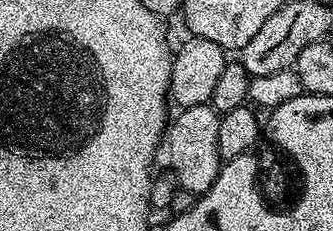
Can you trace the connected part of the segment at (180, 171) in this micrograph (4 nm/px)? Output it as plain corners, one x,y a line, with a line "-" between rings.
207,103
188,107
177,115
179,117
169,122
164,134
164,153
170,156
168,167
176,175
178,188
201,195
208,191
208,187
212,187
212,183
216,183
224,164
217,143
220,114

